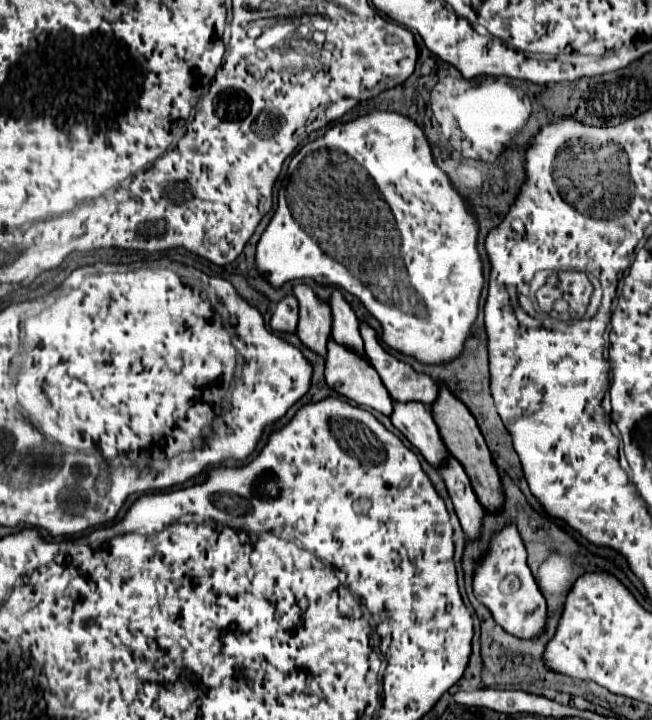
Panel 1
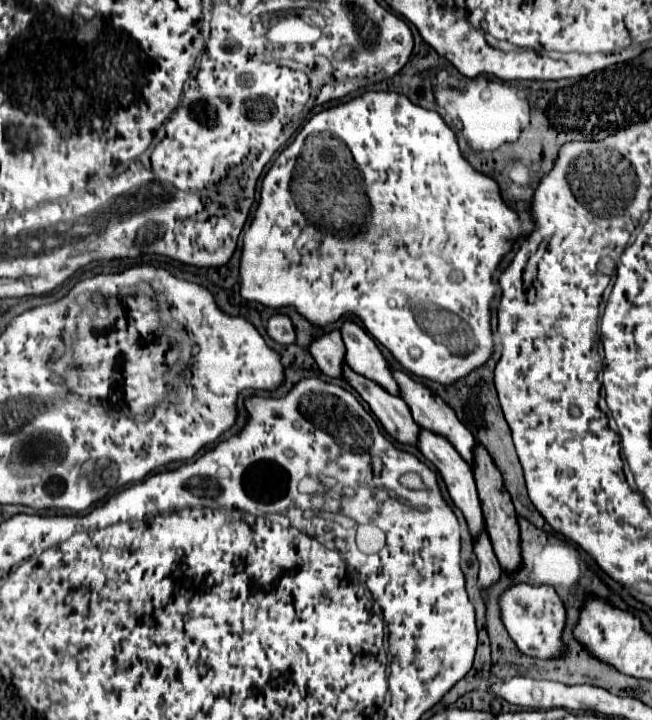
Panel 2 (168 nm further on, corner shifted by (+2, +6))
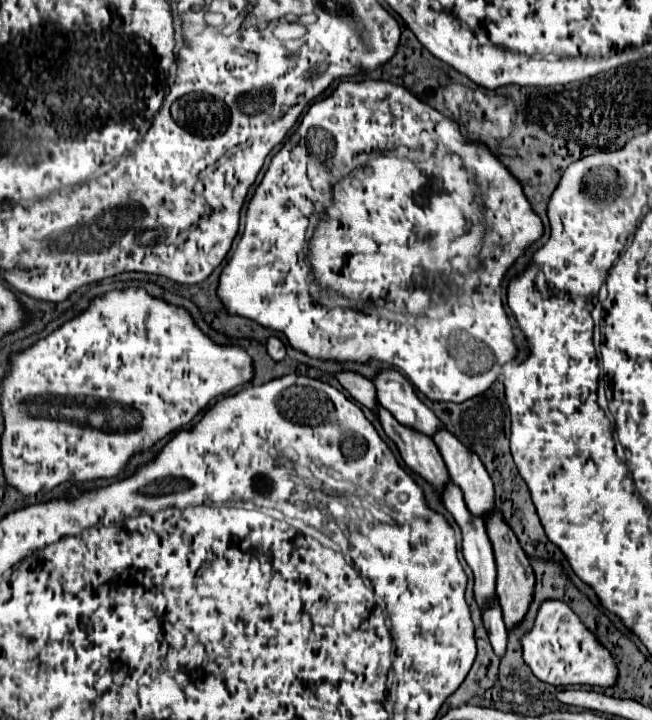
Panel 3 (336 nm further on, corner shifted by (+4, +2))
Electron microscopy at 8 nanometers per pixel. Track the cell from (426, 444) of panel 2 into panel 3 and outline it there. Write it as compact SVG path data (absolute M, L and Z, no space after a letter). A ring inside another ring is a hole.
M452 482L448 484L448 488L444 490L444 506L446 510L452 514L452 518L456 520L456 524L460 526L460 532L462 532L462 554L464 554L464 560L468 562L468 566L472 568L474 572L474 600L480 608L480 612L488 610L492 604L494 604L494 582L496 582L496 564L494 564L494 554L492 554L492 544L490 544L490 538L486 534L486 524L484 520L472 516L468 510L466 510L466 504L464 504L464 496L460 492L458 486L454 486Z

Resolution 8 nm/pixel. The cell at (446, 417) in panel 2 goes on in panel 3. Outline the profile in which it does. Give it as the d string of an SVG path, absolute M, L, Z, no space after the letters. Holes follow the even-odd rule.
M440 430L434 436L434 442L450 470L452 482L464 494L466 508L478 518L486 518L488 514L492 514L494 486L482 460L446 430Z

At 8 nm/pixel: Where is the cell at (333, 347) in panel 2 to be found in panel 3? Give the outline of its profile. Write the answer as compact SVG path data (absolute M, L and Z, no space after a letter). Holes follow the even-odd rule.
M342 372L336 376L338 382L350 392L352 398L356 398L360 404L364 404L366 408L372 410L372 414L378 416L378 394L376 394L376 388L372 384L372 380L356 374L356 372Z

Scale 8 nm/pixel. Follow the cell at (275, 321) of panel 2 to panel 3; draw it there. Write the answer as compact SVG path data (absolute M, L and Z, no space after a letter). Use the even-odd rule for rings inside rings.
M270 336L270 338L268 338L266 350L268 350L268 356L270 356L274 362L284 360L284 356L286 356L286 346L284 346L282 340L276 338L276 336Z

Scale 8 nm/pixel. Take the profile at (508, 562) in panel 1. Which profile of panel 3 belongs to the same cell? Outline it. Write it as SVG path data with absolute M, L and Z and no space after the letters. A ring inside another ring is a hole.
M546 600L540 606L532 630L522 638L524 662L532 674L552 686L602 686L610 688L618 682L618 666L596 636L580 622L568 604L560 600Z

